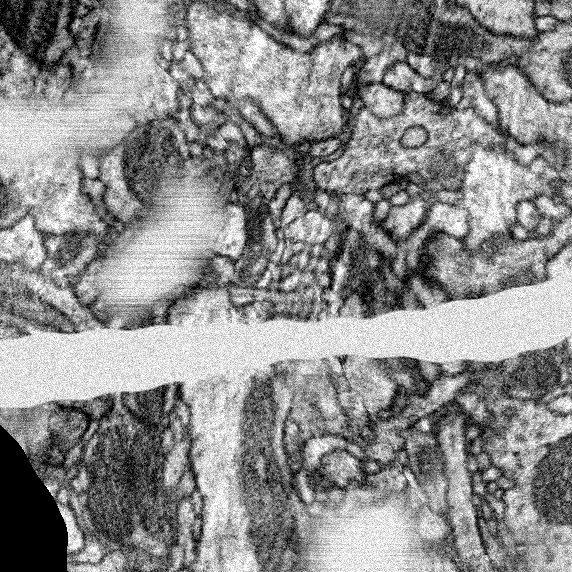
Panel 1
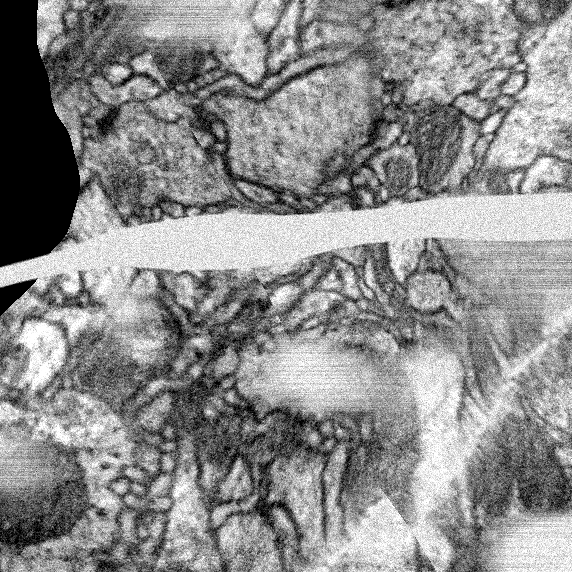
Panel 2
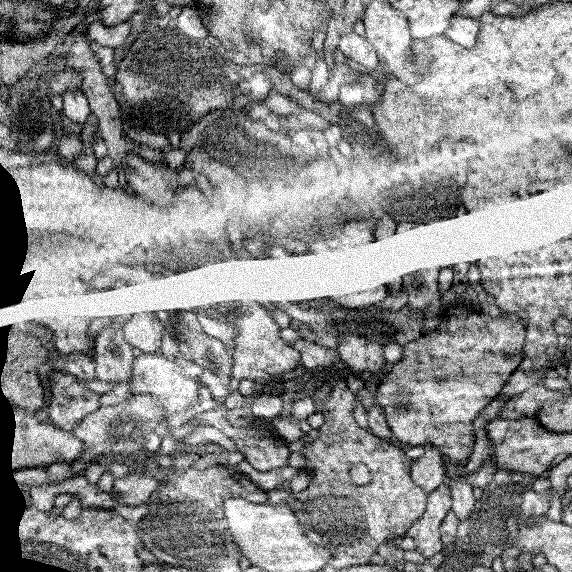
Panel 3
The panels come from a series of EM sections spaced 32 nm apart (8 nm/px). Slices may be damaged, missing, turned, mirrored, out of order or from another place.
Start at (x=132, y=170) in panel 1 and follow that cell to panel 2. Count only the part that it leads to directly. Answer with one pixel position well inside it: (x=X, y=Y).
(x=446, y=145)

